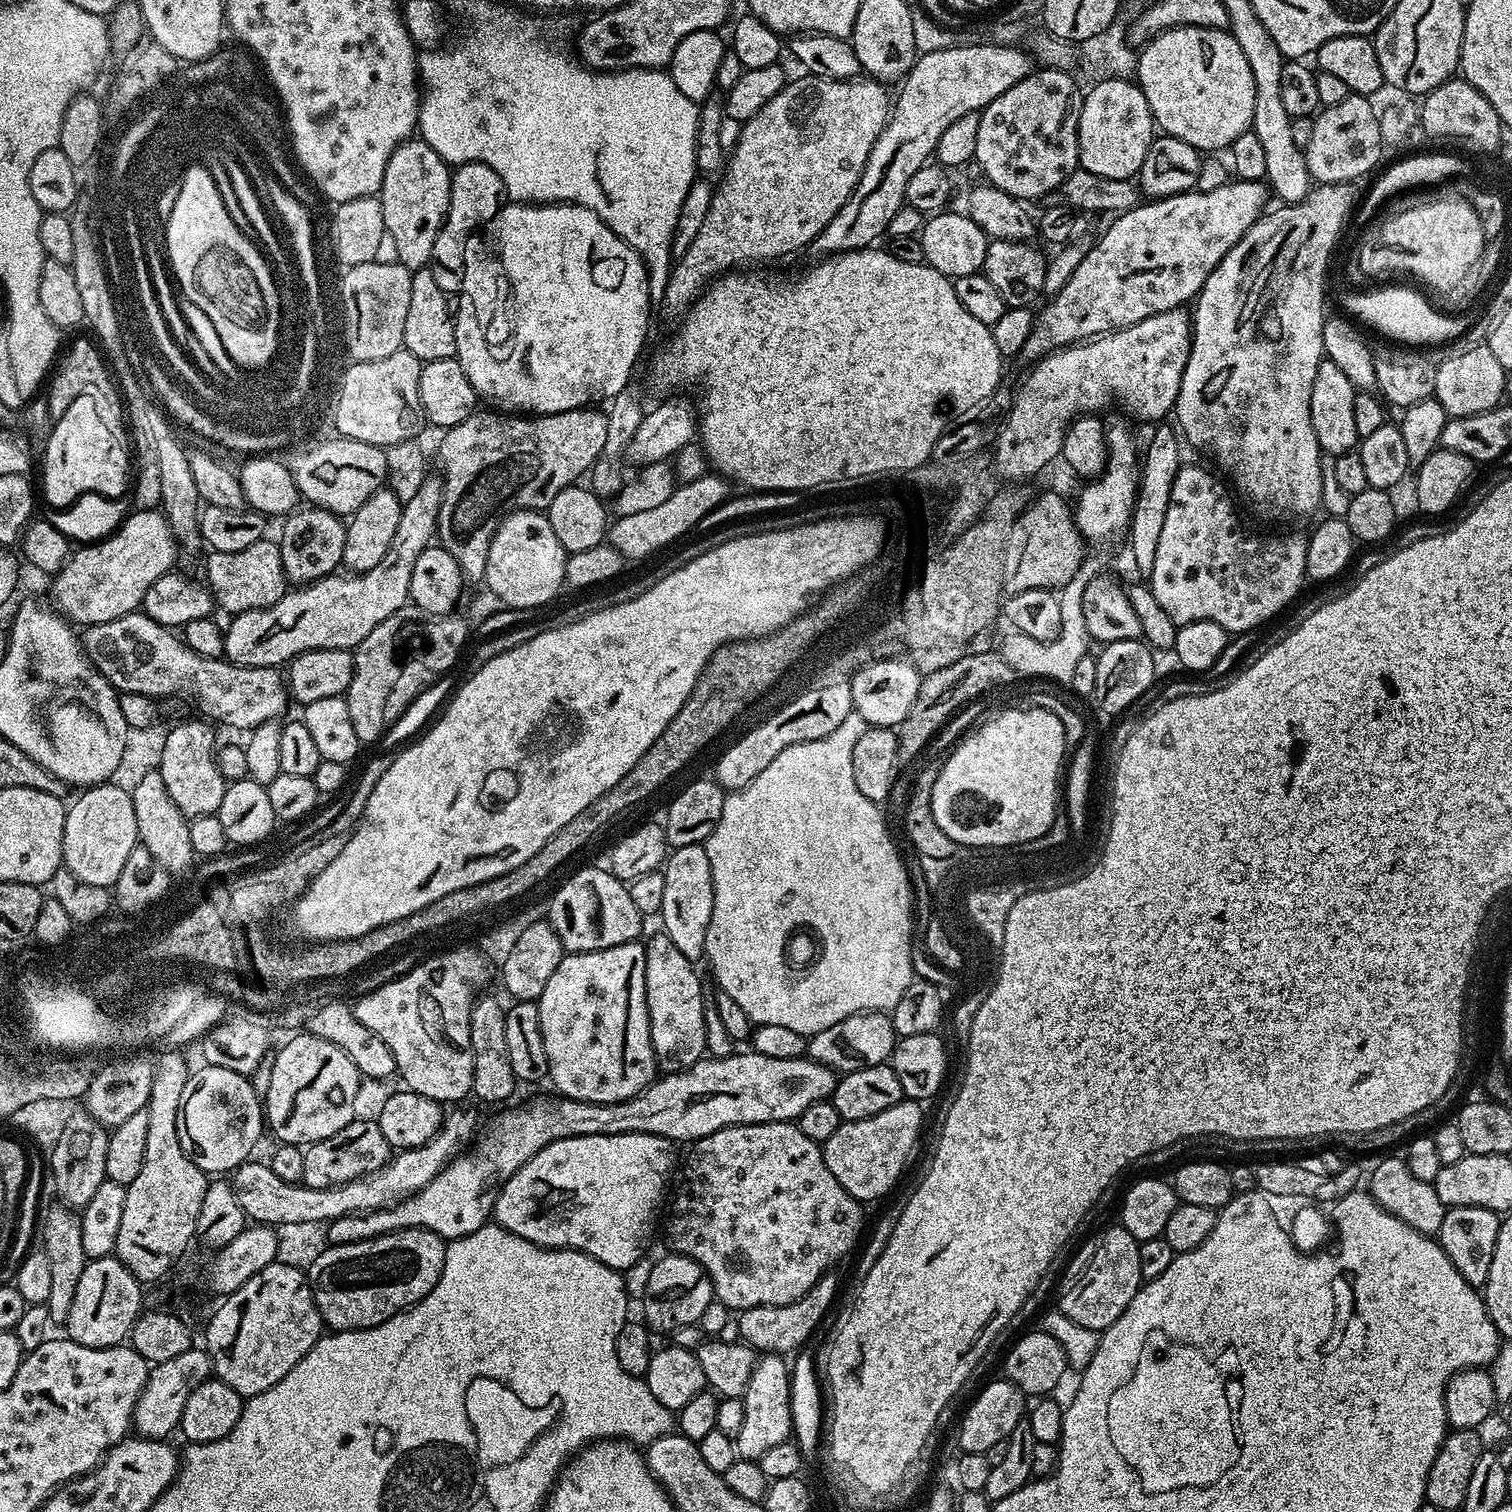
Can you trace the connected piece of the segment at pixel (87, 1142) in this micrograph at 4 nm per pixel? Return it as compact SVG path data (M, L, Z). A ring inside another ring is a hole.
M87 1110L71 1113L57 1145L50 1151L50 1180L56 1183L59 1203L73 1210L82 1210L98 1191L106 1178L106 1150L109 1129L90 1115Z

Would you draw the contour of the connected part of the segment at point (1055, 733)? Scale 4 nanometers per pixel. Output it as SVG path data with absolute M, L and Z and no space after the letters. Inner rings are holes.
M1018 706L1005 707L1003 710L997 711L996 713L998 714L993 720L985 719L979 727L969 731L967 735L947 753L944 765L941 768L941 773L938 774L938 780L934 783L934 790L932 791L934 822L938 822L938 826L948 828L948 836L951 840L959 842L964 848L969 845L977 844L983 846L985 850L992 850L995 844L1007 848L1011 844L1030 842L1032 839L1048 836L1049 833L1051 833L1052 823L1056 820L1056 792L1058 796L1058 786L1056 790L1056 783L1058 783L1058 785L1061 783L1062 765L1066 760L1066 752L1064 754L1066 745L1064 743L1061 722L1059 722L1054 714L1048 712L1046 709L1038 709L1031 706L1025 706L1025 708L1018 708Z

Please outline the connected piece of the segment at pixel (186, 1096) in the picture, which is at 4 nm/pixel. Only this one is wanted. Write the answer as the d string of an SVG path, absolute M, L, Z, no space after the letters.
M213 1064L200 1066L189 1075L178 1106L178 1142L194 1166L206 1174L231 1174L255 1153L252 1151L263 1132L262 1100L254 1094L249 1077Z

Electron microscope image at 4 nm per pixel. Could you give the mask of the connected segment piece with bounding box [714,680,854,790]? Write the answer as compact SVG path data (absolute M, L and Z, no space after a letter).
M848 680L828 682L825 688L812 688L801 696L793 698L789 704L784 704L769 720L761 722L757 728L752 728L741 740L736 740L720 756L716 764L714 779L725 790L739 790L750 786L782 750L802 742L814 742L826 738L842 722L846 722L848 715L854 711L852 707L852 685Z

